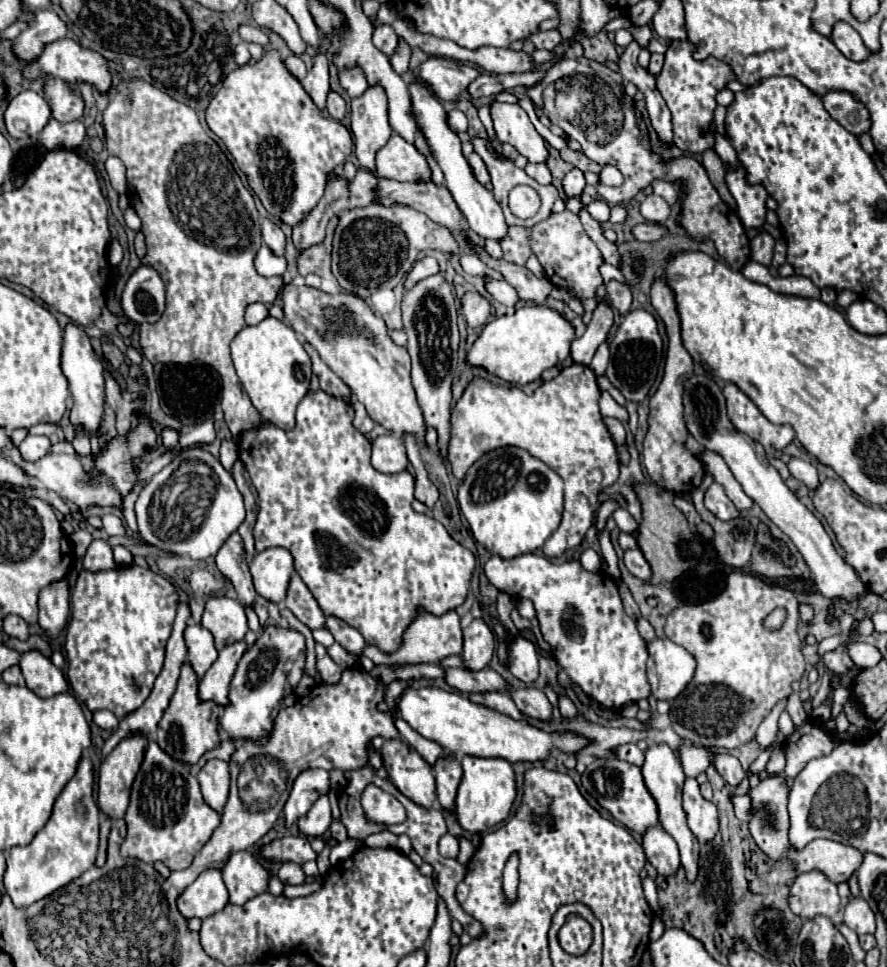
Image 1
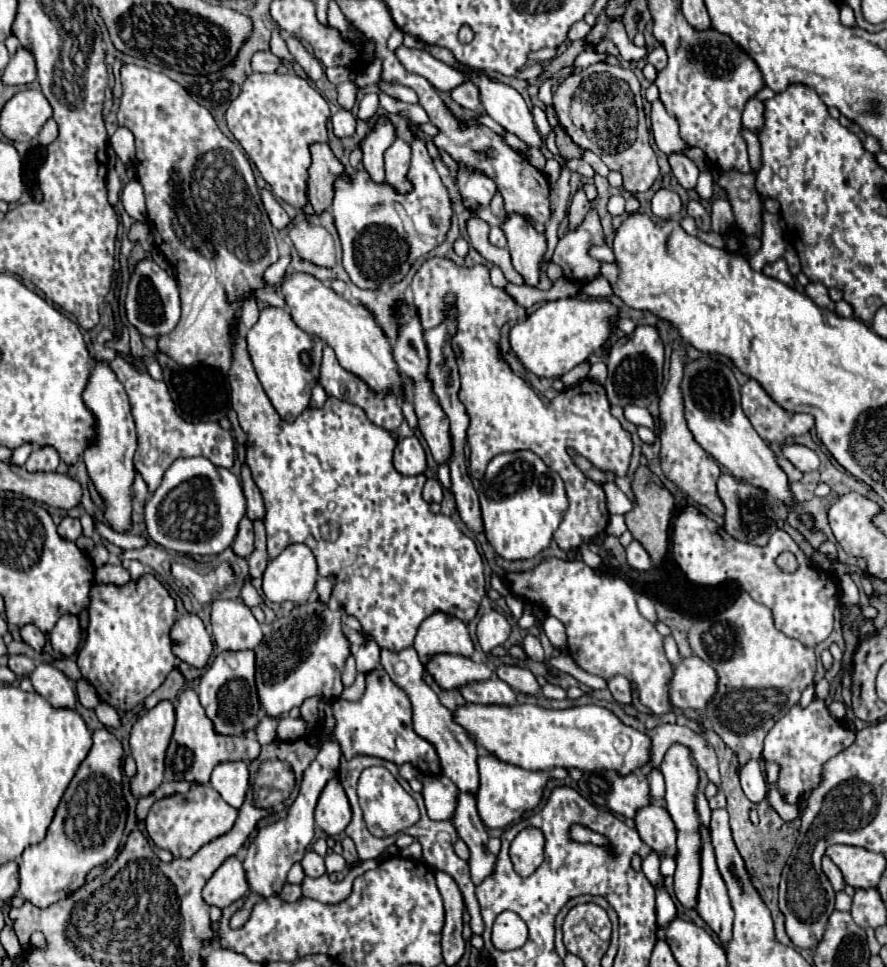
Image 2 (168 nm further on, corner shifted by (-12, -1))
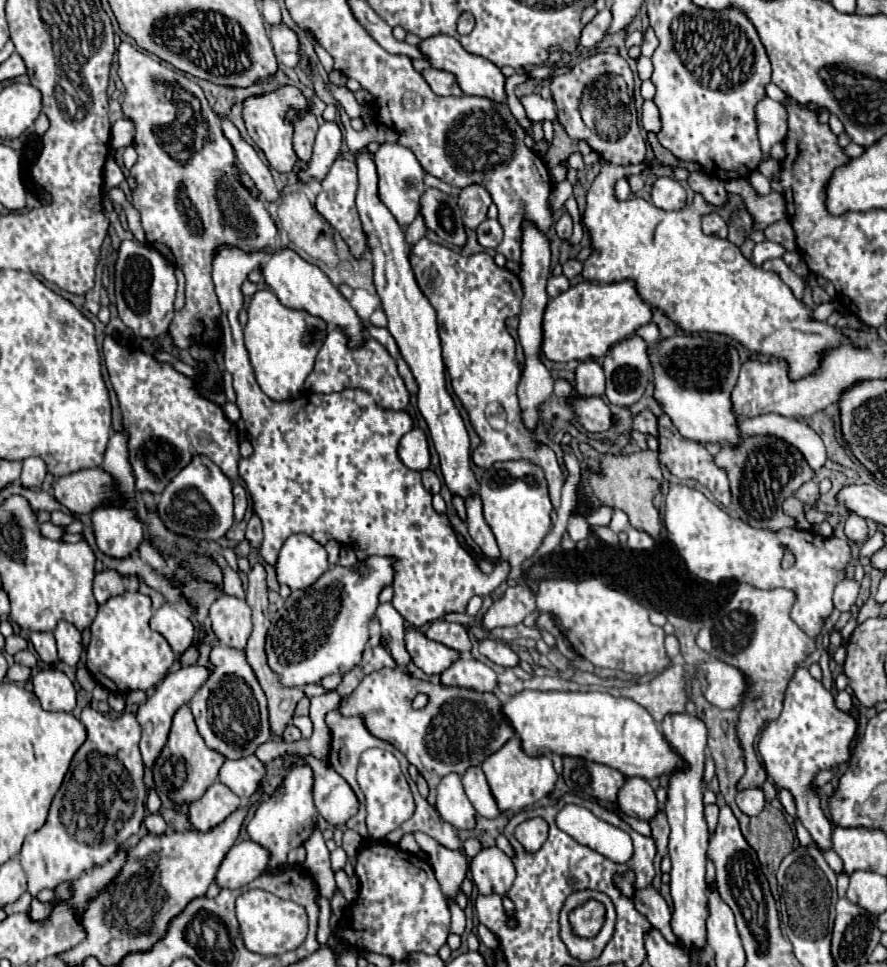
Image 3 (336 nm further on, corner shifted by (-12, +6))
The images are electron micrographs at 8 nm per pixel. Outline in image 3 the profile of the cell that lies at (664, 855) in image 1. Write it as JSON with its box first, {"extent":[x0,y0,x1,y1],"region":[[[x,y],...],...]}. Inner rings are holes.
{"extent":[617,776,659,820],"region":[[[625,776],[625,782],[617,792],[617,806],[631,818],[641,820],[651,820],[659,812],[655,792],[643,778]]]}

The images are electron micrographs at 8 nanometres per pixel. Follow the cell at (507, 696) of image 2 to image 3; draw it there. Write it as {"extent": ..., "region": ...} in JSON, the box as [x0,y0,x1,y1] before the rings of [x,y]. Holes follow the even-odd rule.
{"extent":[441,658,497,692],"region":[[[457,658],[441,672],[441,684],[473,688],[477,692],[493,692],[497,688],[497,674],[475,658]]]}

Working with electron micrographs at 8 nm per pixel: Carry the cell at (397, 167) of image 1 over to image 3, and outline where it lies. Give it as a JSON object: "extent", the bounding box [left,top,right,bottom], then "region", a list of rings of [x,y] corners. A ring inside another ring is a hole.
{"extent":[375,142,425,230],"region":[[[391,142],[381,144],[379,152],[375,154],[375,166],[377,166],[377,176],[379,176],[379,184],[377,184],[379,198],[395,216],[399,226],[405,230],[419,214],[419,198],[425,190],[423,166],[417,162],[415,154],[409,148],[401,144],[391,144]]]}

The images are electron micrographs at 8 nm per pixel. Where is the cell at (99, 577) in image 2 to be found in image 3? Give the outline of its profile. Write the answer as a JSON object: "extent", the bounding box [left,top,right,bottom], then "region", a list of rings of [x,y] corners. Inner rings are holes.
{"extent":[93,570,125,604],"region":[[[103,570],[103,572],[95,574],[93,596],[95,596],[97,604],[105,604],[111,596],[117,596],[123,592],[125,592],[123,578],[115,570]]]}

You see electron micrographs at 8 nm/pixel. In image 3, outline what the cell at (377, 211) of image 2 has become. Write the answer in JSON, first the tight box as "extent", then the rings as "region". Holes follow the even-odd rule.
{"extent":[315,158,367,258],"region":[[[337,158],[327,174],[327,178],[321,182],[321,192],[317,194],[315,200],[315,208],[317,212],[335,228],[339,230],[339,234],[343,236],[343,240],[349,244],[351,252],[361,258],[363,252],[367,252],[367,244],[365,244],[365,234],[361,228],[361,220],[359,214],[355,210],[355,192],[357,192],[357,166],[353,160],[347,158]]]}

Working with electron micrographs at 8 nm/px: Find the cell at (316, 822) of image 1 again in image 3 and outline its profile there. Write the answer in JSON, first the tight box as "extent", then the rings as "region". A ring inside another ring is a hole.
{"extent":[303,758,359,826],"region":[[[303,758],[313,770],[313,798],[319,814],[333,826],[343,826],[359,810],[359,800],[351,786],[325,760]]]}

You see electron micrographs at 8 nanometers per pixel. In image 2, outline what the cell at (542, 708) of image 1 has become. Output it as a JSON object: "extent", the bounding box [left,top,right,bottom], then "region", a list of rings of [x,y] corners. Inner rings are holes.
{"extent":[497,665,541,695],"region":[[[499,665],[497,667],[497,677],[501,681],[505,681],[513,691],[517,693],[523,693],[523,695],[539,695],[541,693],[541,685],[537,683],[535,675],[525,669],[525,667],[507,667],[507,665]]]}

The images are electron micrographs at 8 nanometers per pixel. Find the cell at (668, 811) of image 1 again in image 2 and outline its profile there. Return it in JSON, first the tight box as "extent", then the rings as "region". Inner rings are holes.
{"extent":[697,825,733,945],"region":[[[701,825],[699,833],[701,833],[701,879],[697,893],[697,911],[725,945],[731,939],[733,907],[729,905],[725,881],[721,881],[721,873],[715,863],[709,829]]]}

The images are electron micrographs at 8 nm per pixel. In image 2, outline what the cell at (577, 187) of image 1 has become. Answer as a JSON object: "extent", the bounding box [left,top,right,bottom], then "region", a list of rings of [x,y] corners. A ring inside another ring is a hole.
{"extent":[569,187,591,229],"region":[[[579,187],[577,193],[573,195],[571,207],[569,207],[569,229],[575,229],[583,221],[583,217],[587,215],[589,209],[591,209],[591,205],[587,201],[587,195],[585,195],[583,187]]]}

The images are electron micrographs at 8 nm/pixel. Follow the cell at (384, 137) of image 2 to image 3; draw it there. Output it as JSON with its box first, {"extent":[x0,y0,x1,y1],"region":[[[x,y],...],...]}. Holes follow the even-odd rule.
{"extent":[357,154,479,500],"region":[[[361,154],[357,160],[359,168],[359,190],[357,190],[357,210],[361,216],[363,232],[367,236],[369,254],[373,256],[373,272],[375,272],[375,288],[381,300],[381,308],[387,314],[389,326],[387,330],[393,334],[403,360],[409,364],[417,384],[419,384],[419,410],[429,426],[431,438],[435,442],[435,450],[441,460],[441,472],[445,484],[449,486],[453,496],[467,500],[469,496],[479,492],[477,478],[471,470],[469,460],[469,436],[463,424],[459,410],[453,404],[445,388],[445,366],[441,358],[441,338],[437,332],[437,314],[421,288],[417,286],[413,268],[409,264],[409,256],[405,250],[405,234],[393,214],[385,208],[377,194],[377,170],[371,154]]]}

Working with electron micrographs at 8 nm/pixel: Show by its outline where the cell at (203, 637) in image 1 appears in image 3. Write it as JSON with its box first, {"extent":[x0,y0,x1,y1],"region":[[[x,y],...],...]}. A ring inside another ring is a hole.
{"extent":[149,604,195,654],"region":[[[163,604],[153,614],[149,626],[151,630],[159,632],[177,654],[185,652],[195,640],[195,626],[189,622],[189,618],[185,618],[183,614],[179,614],[175,608],[167,604]]]}

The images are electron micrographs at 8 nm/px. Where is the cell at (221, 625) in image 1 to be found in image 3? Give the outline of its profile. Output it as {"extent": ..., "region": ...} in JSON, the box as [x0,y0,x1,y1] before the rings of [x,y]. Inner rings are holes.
{"extent":[209,596,251,650],"region":[[[219,596],[209,610],[213,632],[219,642],[235,650],[243,650],[251,634],[251,610],[245,600],[235,596]]]}

